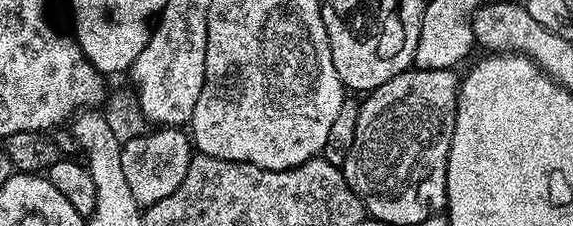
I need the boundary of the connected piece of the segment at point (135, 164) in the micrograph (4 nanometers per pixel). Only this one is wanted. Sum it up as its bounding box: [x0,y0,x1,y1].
[121,128,193,208]

